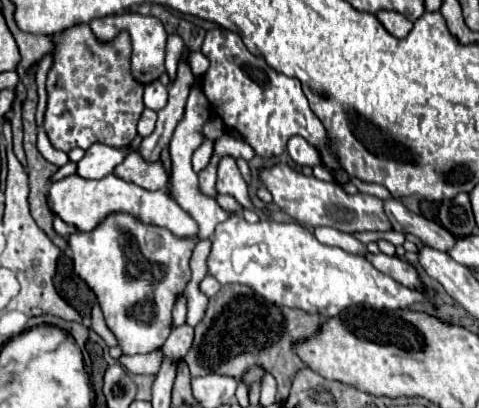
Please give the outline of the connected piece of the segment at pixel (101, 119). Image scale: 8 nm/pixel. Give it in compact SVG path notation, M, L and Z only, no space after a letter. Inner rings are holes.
M80 23L54 35L54 63L48 71L46 93L48 105L44 113L44 131L50 143L60 151L74 147L88 149L92 143L106 143L116 149L132 145L138 137L136 123L144 111L140 85L130 71L132 43L126 31L112 41L98 41L90 25Z

